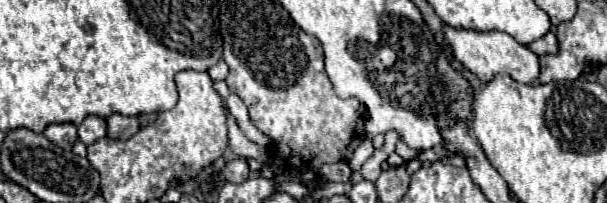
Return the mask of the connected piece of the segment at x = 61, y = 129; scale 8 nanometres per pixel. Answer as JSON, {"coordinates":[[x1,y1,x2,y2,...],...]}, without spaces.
{"coordinates":[[58,123,58,125,48,125,44,135,58,147,62,149,72,149,72,145,78,141,78,129,74,123]]}

